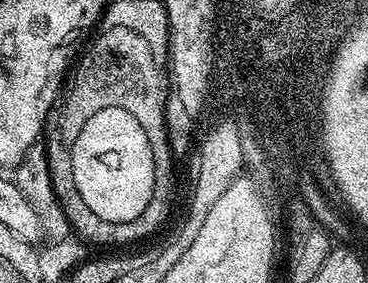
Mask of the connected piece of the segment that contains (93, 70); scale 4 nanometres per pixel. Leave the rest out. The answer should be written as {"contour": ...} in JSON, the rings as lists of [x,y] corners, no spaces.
{"contour":[[[113,29],[101,39],[92,38],[97,45],[88,44],[92,47],[89,57],[80,56],[76,67],[79,72],[75,91],[69,101],[69,111],[60,106],[55,115],[53,132],[50,132],[45,141],[63,143],[63,121],[67,119],[67,139],[72,139],[75,143],[77,136],[85,127],[85,123],[93,114],[99,113],[101,109],[119,108],[132,114],[137,123],[145,132],[145,137],[149,140],[149,147],[153,154],[154,165],[154,189],[153,197],[141,213],[128,223],[114,223],[105,221],[93,213],[93,209],[87,211],[89,205],[83,207],[85,201],[81,201],[81,193],[77,192],[77,181],[71,183],[73,171],[67,171],[63,163],[55,163],[55,171],[49,171],[49,181],[53,183],[53,193],[57,193],[57,201],[61,213],[69,221],[74,238],[84,239],[87,243],[92,243],[95,247],[107,247],[110,243],[135,243],[138,239],[143,239],[146,235],[151,235],[167,219],[167,214],[171,211],[171,198],[175,195],[175,158],[169,149],[168,135],[165,129],[165,109],[169,98],[169,85],[161,85],[159,75],[155,71],[153,59],[149,55],[149,49],[145,43],[125,31],[125,29]]]}

